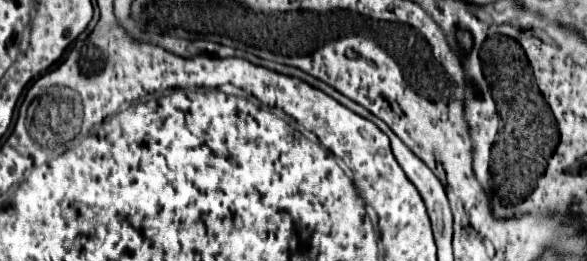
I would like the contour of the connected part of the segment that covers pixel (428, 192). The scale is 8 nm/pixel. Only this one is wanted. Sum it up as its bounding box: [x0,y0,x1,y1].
[384,129,452,241]

